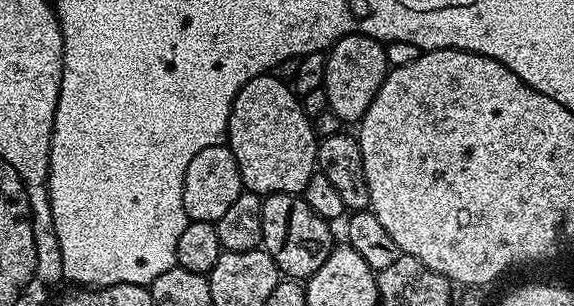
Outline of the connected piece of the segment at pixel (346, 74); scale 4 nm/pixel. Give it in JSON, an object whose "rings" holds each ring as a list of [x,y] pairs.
{"rings":[[[359,32],[344,36],[326,52],[324,89],[328,99],[328,111],[338,114],[342,122],[359,122],[366,114],[370,102],[374,102],[374,94],[378,94],[389,71],[390,65],[381,41],[362,36]]]}

